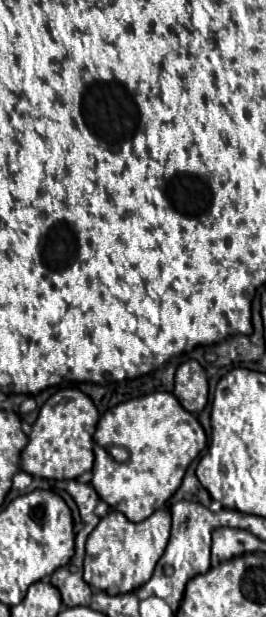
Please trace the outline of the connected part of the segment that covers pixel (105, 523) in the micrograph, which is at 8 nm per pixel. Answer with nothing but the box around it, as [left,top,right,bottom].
[84,510,172,594]

